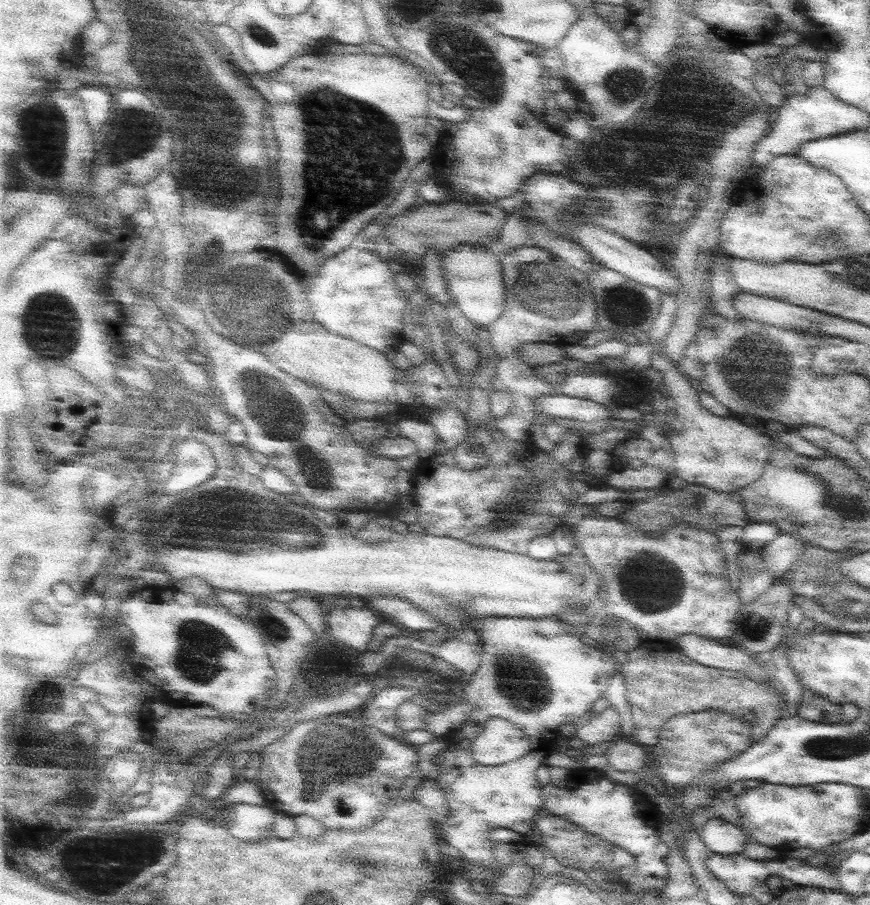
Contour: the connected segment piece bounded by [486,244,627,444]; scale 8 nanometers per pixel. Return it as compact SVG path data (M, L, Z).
M536 244L523 245L514 249L512 253L501 255L501 264L506 305L499 318L486 328L489 333L488 339L500 356L494 378L501 380L515 399L510 414L498 419L496 426L500 431L504 431L506 437L520 444L530 439L530 431L536 418L534 398L558 390L560 394L566 396L588 398L608 406L615 404L614 399L620 397L627 386L620 384L618 378L602 374L568 375L564 385L558 387L546 383L546 379L536 377L534 368L520 358L519 348L532 342L550 342L563 346L586 338L589 332L598 329L594 292L586 273Z

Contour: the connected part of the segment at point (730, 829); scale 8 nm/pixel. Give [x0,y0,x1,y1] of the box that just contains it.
[700,814,748,855]

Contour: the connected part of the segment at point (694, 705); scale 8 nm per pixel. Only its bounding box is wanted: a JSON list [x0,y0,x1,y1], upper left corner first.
[620,639,790,746]

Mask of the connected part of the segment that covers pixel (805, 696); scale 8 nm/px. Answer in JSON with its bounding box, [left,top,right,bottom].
[799,687,843,725]

